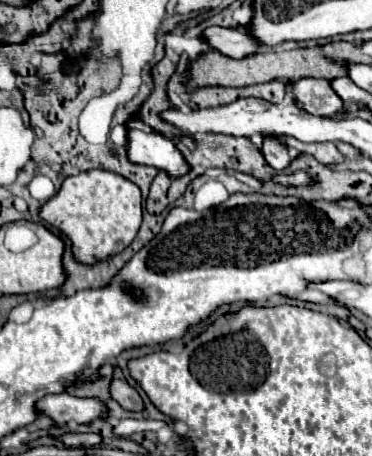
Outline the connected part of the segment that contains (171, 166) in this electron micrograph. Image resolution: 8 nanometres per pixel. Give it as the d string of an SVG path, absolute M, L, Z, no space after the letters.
M128 129L126 157L138 165L152 165L166 171L170 177L180 177L188 171L182 153L176 149L174 141L162 137L160 133L146 133L140 129Z

